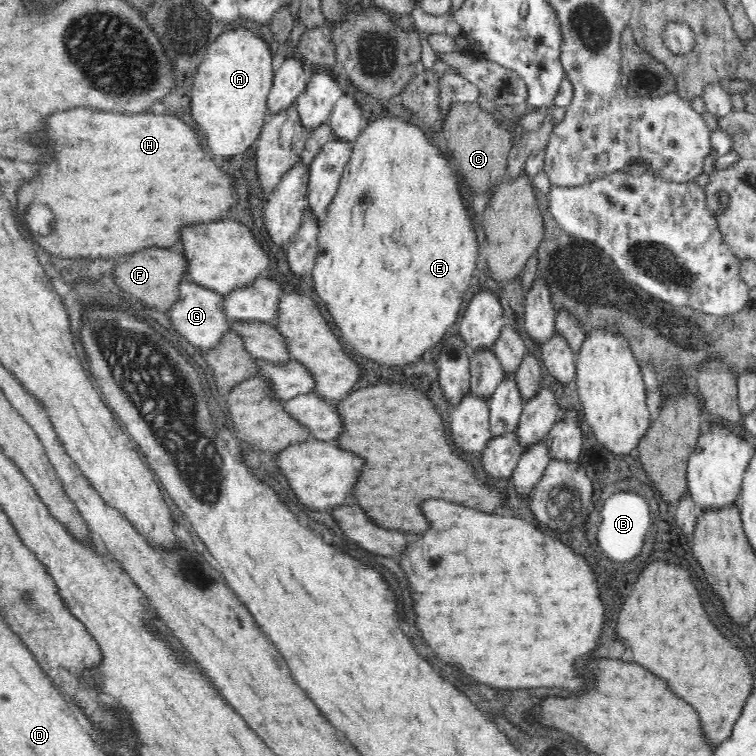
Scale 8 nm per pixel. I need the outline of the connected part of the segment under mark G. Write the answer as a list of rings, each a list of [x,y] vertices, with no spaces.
[[[181,280],[180,284],[176,284],[178,296],[172,302],[172,306],[166,310],[168,318],[170,318],[170,326],[184,338],[188,340],[188,344],[196,346],[202,350],[210,349],[214,344],[220,342],[222,334],[226,334],[228,330],[228,319],[222,311],[222,295],[215,293],[210,289],[206,289],[192,281]]]

